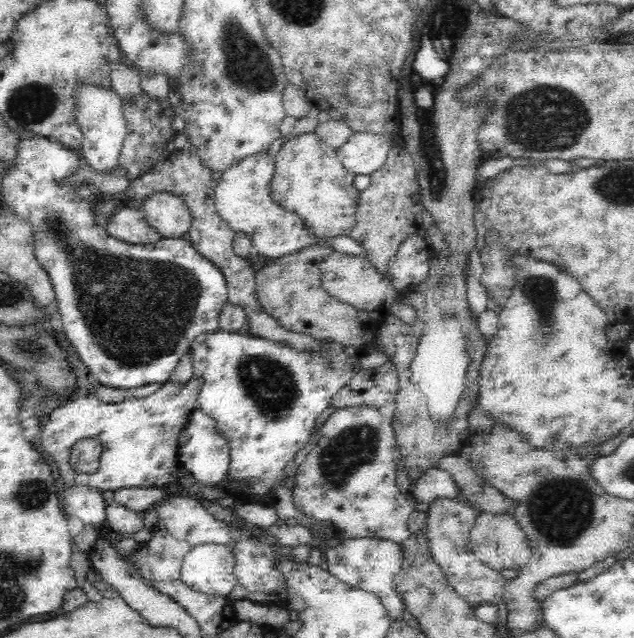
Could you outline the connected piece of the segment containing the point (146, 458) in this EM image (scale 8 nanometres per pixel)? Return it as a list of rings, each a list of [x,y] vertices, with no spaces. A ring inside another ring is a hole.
[[[201,377],[178,383],[166,379],[154,393],[142,397],[126,397],[117,403],[100,401],[92,391],[77,390],[74,397],[52,411],[48,423],[41,428],[44,451],[52,455],[68,488],[90,486],[105,492],[123,488],[156,488],[179,481],[183,469],[178,459],[180,433],[188,423],[188,415],[198,405]],[[82,437],[99,439],[101,455],[96,473],[78,474],[68,462],[72,445]]]

